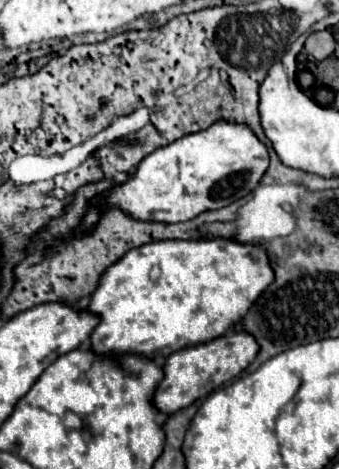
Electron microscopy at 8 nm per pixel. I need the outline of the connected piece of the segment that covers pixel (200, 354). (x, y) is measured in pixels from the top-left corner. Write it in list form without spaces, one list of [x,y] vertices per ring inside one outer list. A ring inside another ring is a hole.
[[[229,331],[223,337],[217,337],[209,343],[181,349],[165,359],[163,379],[159,381],[151,403],[159,413],[167,413],[167,415],[183,407],[189,407],[195,399],[209,395],[229,379],[237,377],[255,359],[257,351],[259,345],[255,343],[255,339],[251,339],[251,335],[243,335],[243,331]]]

